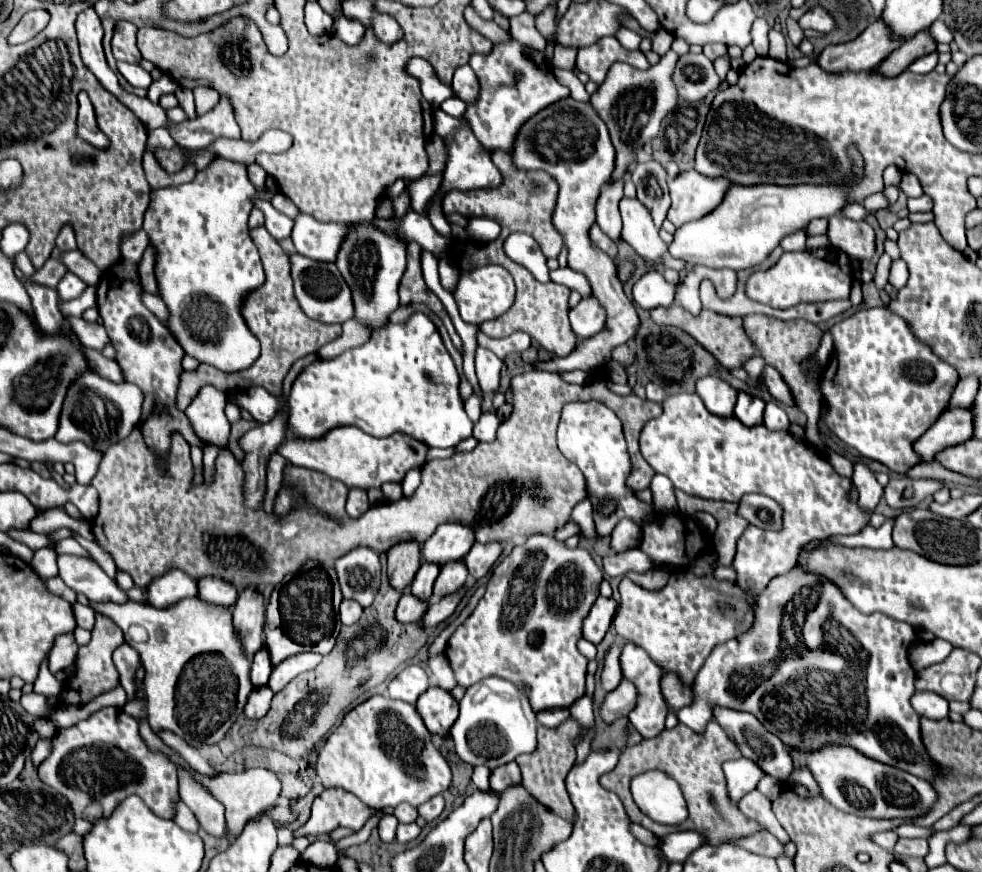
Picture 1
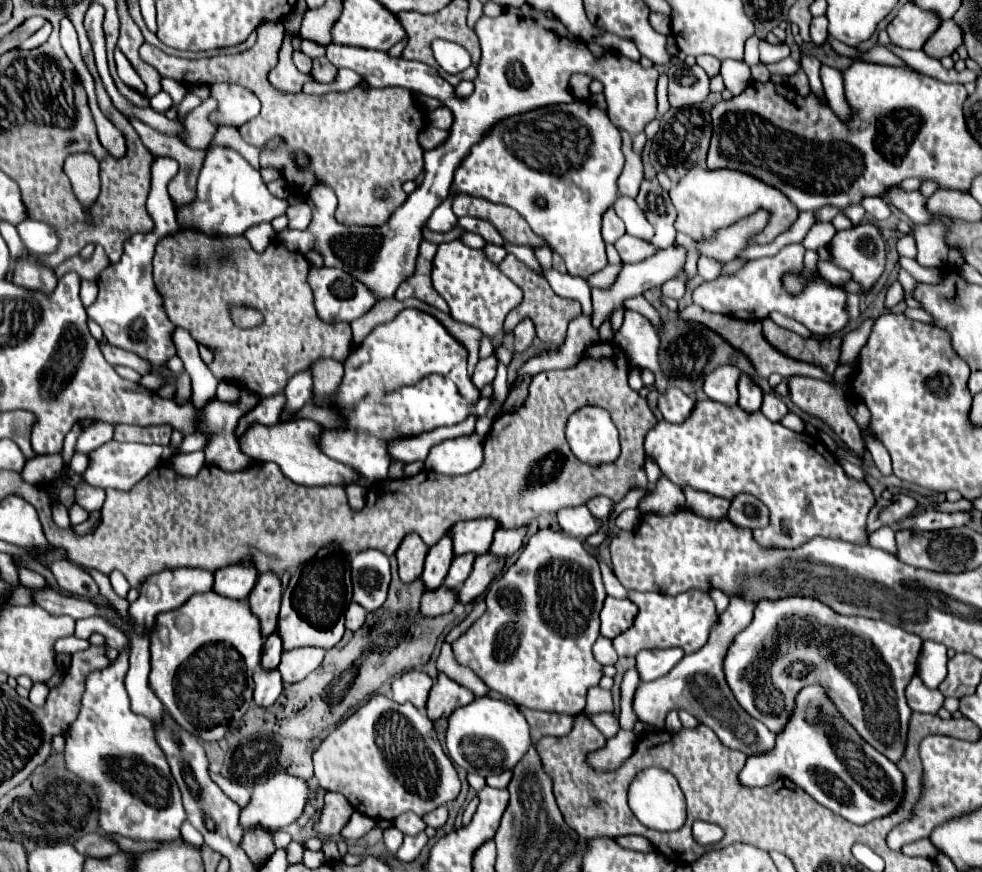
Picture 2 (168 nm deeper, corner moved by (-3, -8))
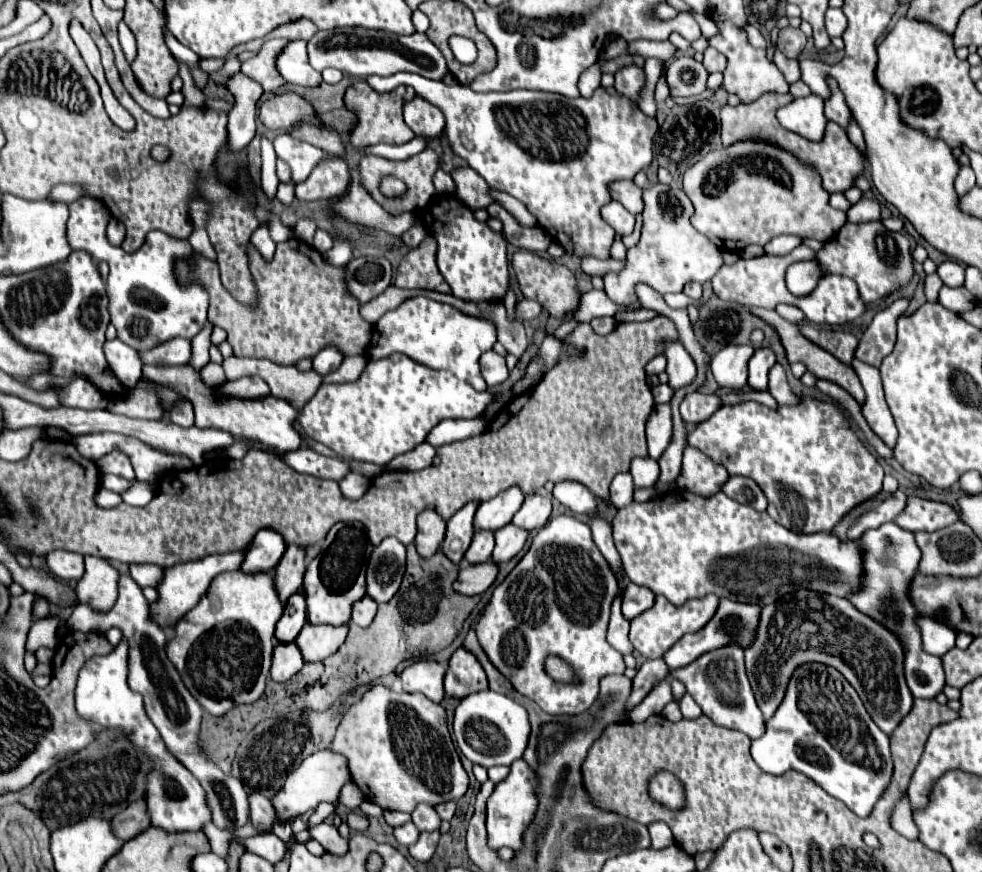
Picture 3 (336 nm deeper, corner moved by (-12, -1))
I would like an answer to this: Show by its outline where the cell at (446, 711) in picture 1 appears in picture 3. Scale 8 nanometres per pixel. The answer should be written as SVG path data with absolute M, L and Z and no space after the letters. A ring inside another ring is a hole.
M456 649L450 657L450 667L444 677L446 697L462 699L484 689L488 689L488 681L482 665L474 659L472 653L466 653L466 649Z

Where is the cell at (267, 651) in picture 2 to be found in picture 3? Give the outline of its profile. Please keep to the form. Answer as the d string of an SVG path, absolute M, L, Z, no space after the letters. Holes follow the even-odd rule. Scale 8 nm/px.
M294 593L282 613L282 619L276 625L276 639L280 643L292 643L294 637L298 637L300 629L306 623L306 603L304 597Z

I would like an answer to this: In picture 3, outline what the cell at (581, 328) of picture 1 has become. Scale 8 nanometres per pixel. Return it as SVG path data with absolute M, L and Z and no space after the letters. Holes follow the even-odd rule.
M602 317L593 319L590 324L597 334L604 336L615 328L617 322L614 317Z

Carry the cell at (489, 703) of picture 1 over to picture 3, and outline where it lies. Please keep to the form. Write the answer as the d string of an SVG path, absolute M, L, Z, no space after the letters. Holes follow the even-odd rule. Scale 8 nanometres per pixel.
M486 689L482 693L468 695L460 701L454 715L454 735L460 751L472 763L482 765L486 769L494 765L512 765L516 759L522 757L528 745L530 721L526 709L514 699Z

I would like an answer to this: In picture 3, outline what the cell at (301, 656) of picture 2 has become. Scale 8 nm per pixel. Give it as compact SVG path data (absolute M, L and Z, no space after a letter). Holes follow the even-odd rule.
M304 625L296 637L296 645L306 663L318 663L332 655L346 639L348 627L322 627L322 625Z

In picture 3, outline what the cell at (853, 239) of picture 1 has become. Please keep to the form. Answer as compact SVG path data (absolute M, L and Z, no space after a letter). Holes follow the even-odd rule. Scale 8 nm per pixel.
M882 221L844 223L842 229L824 243L824 249L816 253L816 259L820 261L824 273L844 275L856 281L858 291L866 303L876 301L896 287L908 283L914 273L908 237L898 231L886 229Z

